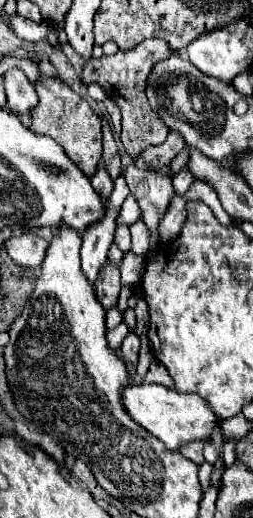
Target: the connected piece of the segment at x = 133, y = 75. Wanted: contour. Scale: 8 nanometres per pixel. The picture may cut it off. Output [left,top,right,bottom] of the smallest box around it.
[81,39,173,157]

